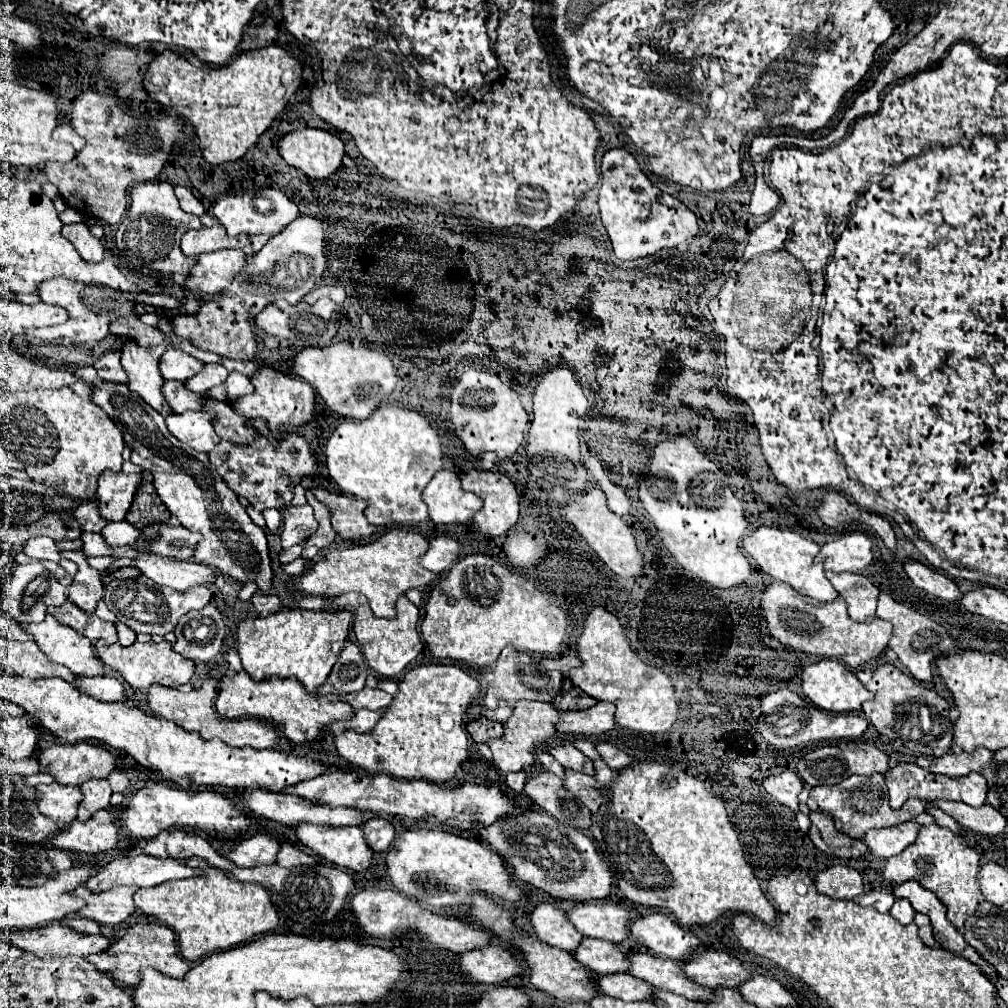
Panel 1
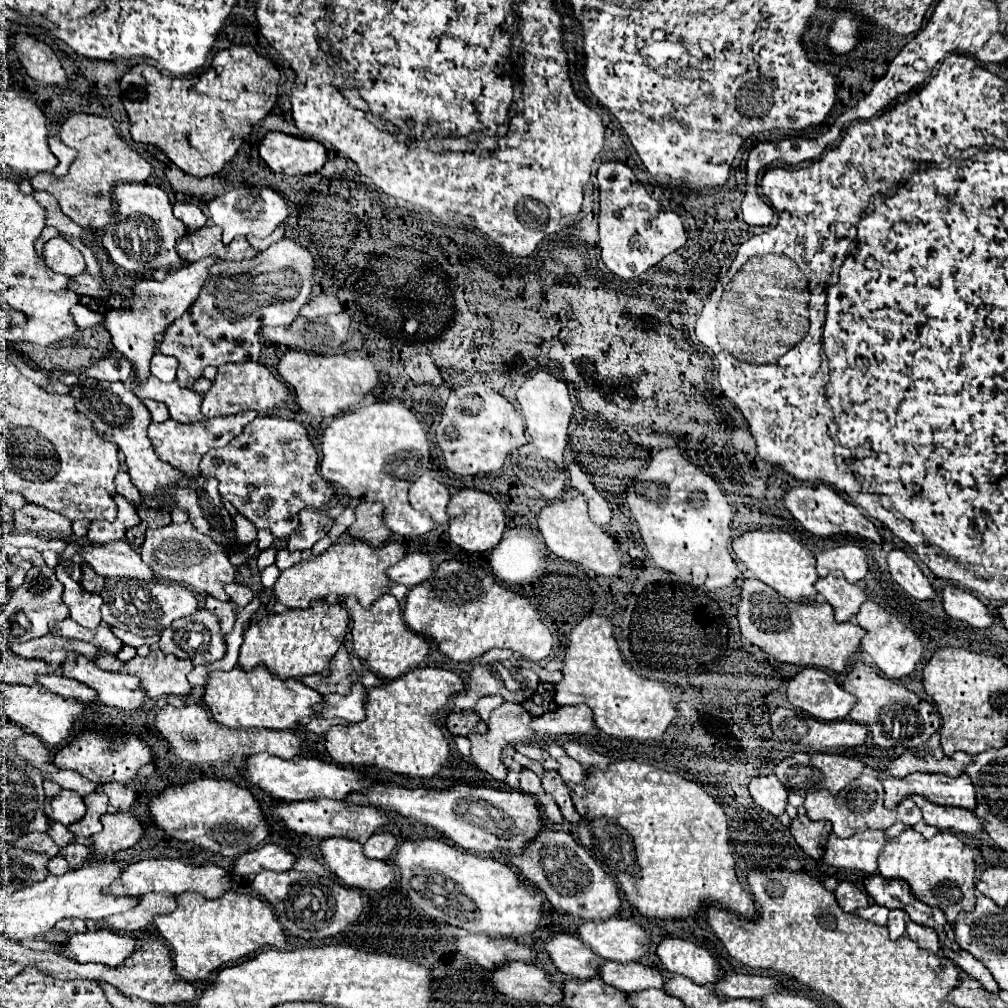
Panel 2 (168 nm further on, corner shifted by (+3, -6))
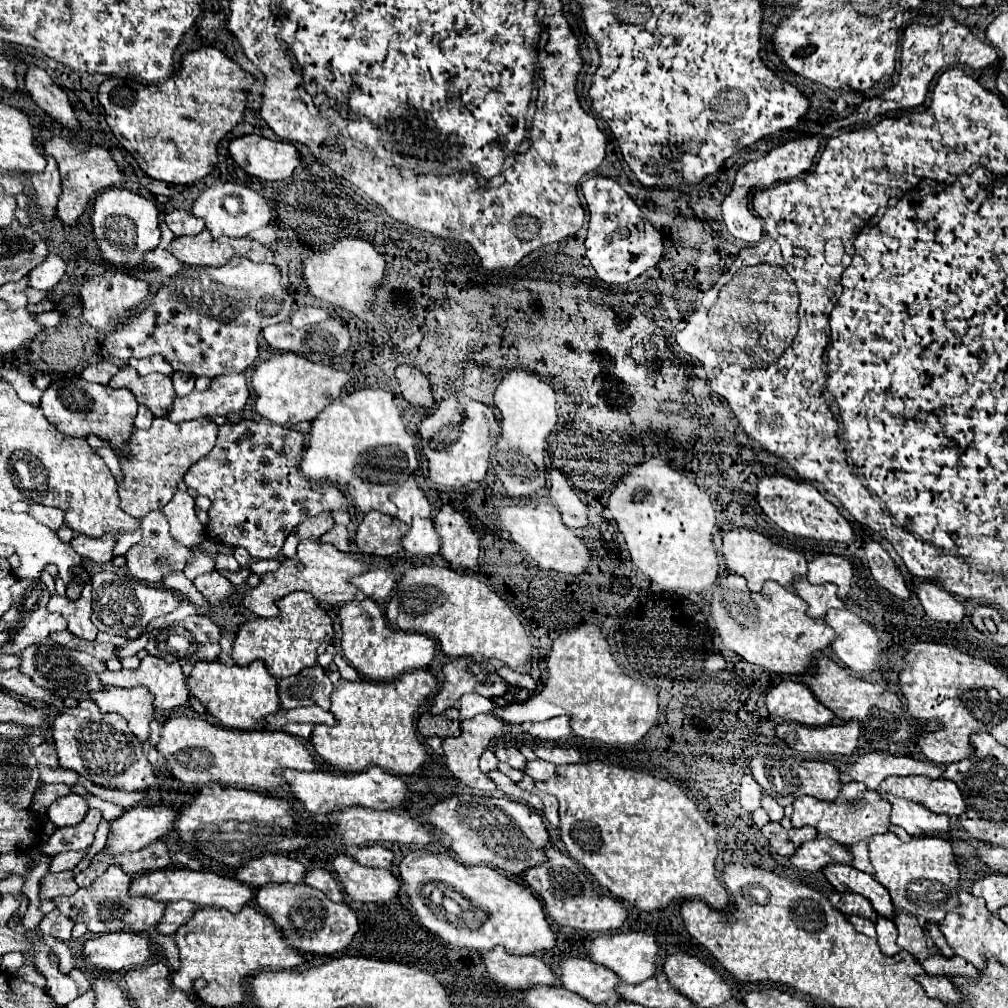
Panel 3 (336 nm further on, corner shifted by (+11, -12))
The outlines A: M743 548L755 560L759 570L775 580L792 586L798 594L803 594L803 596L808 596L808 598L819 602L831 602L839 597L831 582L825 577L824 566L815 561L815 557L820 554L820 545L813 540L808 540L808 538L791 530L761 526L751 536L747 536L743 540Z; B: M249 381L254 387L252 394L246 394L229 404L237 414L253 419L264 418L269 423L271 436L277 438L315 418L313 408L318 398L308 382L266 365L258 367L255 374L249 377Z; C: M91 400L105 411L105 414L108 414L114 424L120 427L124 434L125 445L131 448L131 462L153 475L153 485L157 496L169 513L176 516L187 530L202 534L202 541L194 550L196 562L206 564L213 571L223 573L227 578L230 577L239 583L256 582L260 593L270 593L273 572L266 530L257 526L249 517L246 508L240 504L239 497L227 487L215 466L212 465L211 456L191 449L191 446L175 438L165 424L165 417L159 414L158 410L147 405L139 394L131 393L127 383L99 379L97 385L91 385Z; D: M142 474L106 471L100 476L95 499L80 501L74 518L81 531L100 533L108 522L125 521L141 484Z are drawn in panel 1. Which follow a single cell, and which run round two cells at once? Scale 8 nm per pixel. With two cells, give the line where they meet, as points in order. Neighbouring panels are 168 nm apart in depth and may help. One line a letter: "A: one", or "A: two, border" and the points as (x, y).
A: one
B: one
C: one
D: two, border (95, 498), (97, 499), (98, 513), (107, 522)

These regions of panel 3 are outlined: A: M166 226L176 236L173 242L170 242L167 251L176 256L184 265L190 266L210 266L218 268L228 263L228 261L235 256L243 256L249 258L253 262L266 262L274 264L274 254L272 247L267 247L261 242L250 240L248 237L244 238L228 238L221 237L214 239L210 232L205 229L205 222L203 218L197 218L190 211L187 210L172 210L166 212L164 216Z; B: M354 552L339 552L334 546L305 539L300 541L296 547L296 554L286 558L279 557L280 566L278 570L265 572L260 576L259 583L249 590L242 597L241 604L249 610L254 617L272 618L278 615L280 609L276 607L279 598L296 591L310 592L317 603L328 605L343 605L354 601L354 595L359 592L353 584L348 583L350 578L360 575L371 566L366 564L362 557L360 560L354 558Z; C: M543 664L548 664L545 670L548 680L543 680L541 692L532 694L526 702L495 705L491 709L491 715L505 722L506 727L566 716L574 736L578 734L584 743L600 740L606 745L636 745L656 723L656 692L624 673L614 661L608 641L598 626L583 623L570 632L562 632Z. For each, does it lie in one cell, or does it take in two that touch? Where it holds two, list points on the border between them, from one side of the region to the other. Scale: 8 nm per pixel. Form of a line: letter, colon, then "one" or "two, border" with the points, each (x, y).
A: two, border (204, 229), (194, 235), (180, 235), (176, 238)
B: one
C: one

